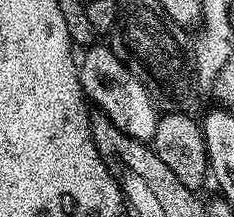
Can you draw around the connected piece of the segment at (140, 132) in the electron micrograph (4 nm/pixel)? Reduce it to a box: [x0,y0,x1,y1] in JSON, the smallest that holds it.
[78,44,160,143]

